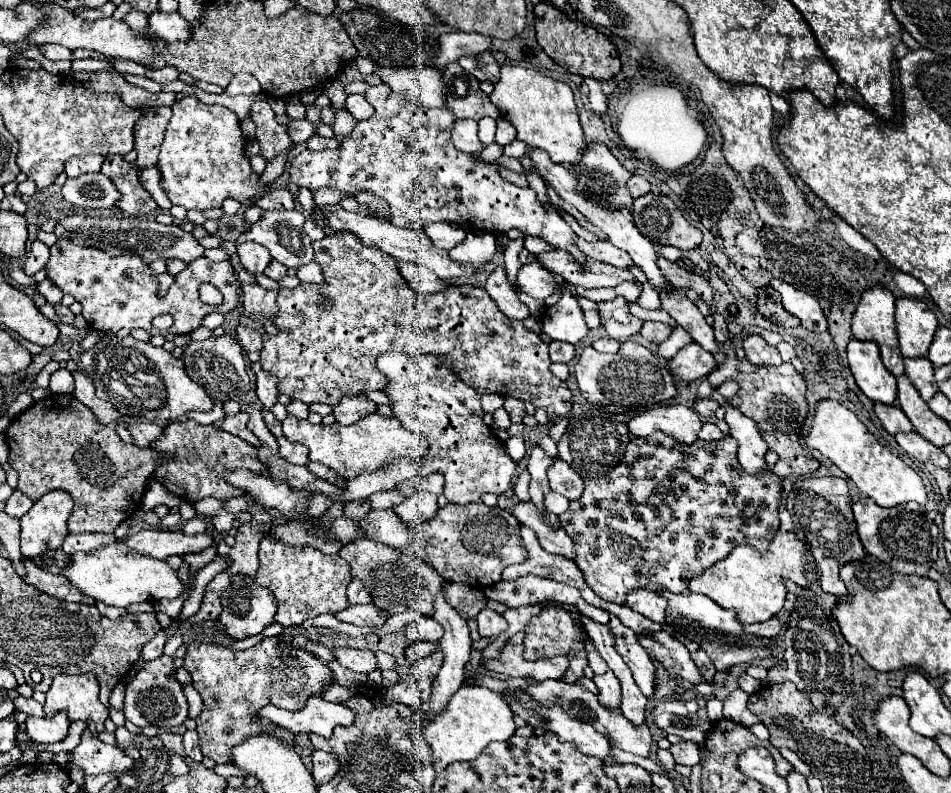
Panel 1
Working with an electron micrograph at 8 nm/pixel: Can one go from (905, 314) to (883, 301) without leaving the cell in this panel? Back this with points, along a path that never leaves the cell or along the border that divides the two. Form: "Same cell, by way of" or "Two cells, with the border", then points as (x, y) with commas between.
Two cells, with the border (896, 295), (896, 332), (898, 335), (901, 353), (905, 359)

